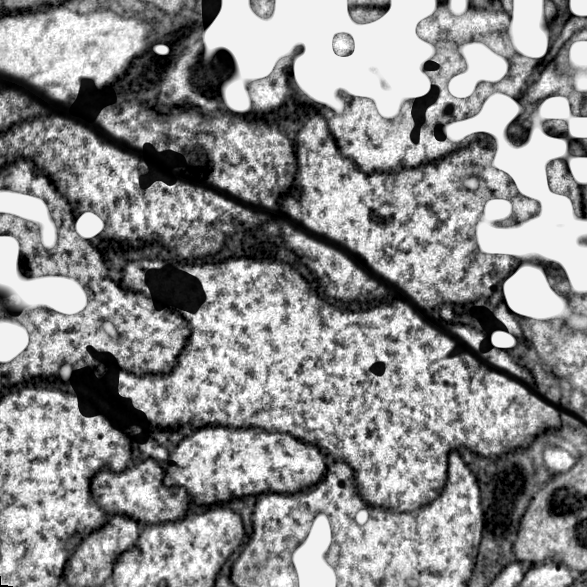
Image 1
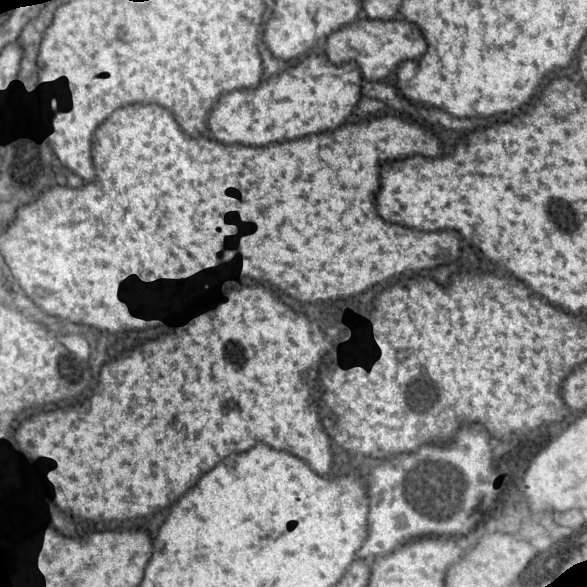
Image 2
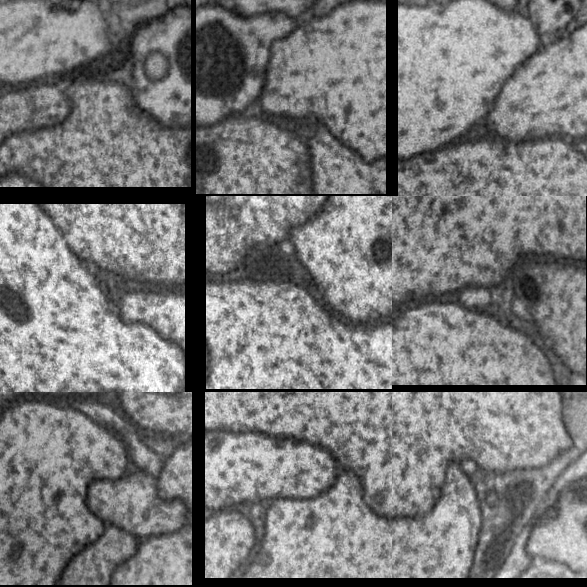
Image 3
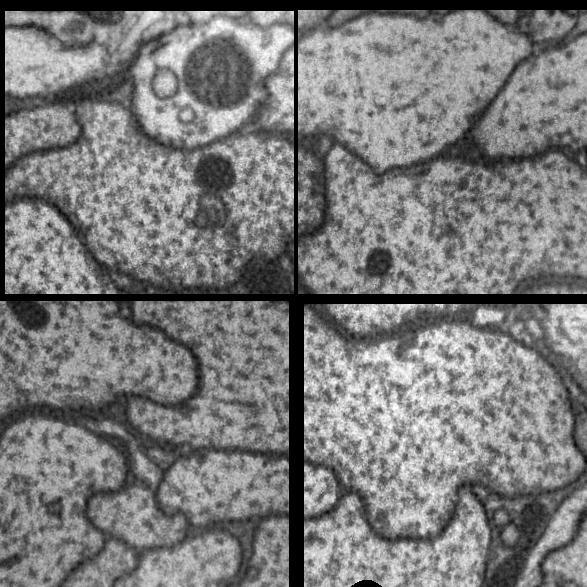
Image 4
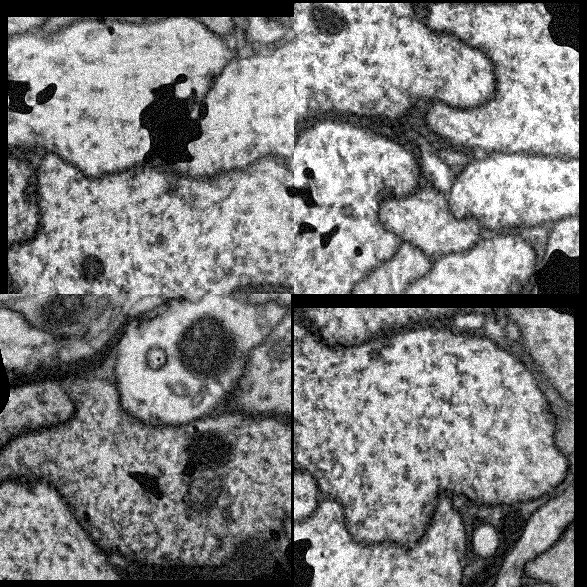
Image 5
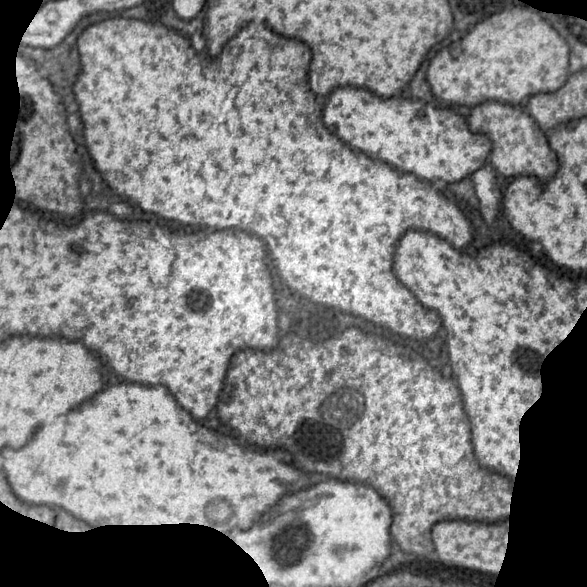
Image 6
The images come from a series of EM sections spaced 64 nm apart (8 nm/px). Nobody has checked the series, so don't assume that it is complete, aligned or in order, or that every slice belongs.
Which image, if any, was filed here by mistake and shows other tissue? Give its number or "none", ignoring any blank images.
none

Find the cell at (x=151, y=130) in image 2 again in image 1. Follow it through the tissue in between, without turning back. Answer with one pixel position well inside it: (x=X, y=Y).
(x=392, y=391)

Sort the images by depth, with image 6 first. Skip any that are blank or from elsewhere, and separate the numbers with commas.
6, 5, 4, 3, 2, 1

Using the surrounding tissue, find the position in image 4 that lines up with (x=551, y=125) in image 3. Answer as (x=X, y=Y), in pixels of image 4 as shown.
(x=549, y=135)

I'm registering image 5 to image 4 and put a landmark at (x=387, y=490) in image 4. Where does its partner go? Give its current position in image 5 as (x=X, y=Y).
(x=364, y=494)

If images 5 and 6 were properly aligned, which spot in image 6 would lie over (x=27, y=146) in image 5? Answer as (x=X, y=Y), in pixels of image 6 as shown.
(x=215, y=439)

